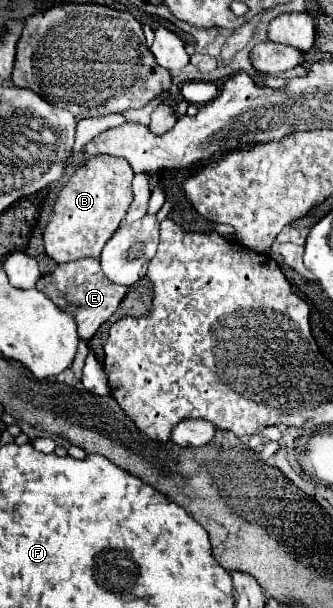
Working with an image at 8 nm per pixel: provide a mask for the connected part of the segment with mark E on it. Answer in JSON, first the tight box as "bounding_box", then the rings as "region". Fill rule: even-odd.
{"bounding_box":[37,258,127,340],"region":[[[81,258],[75,262],[59,264],[55,272],[51,272],[49,276],[41,276],[41,280],[37,282],[37,288],[47,292],[47,296],[57,306],[67,310],[77,320],[77,330],[83,340],[89,340],[99,330],[99,326],[117,310],[121,298],[127,292],[125,286],[113,284],[111,280],[107,280],[97,258]]]}

